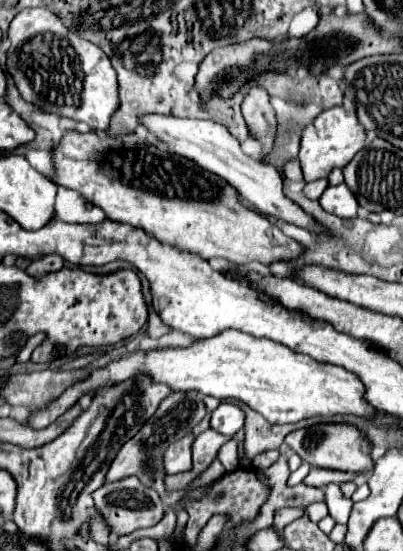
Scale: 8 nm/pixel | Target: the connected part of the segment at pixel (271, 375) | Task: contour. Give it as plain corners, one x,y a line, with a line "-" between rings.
228,330
228,332
222,332
220,336
198,340
188,348
164,348
164,350
154,350
154,352
134,352
134,354
116,358
116,360
108,362
106,366
94,370
84,382
78,382
72,388
68,388
58,400
50,402
46,410
32,412
26,418
26,422
30,422
30,426
34,426
34,428
44,428
44,426
52,424
60,414
64,414
70,404
76,404
86,392
90,392
90,390
98,392
100,388
108,386
108,382
122,382
122,380
128,380
140,372
150,374
152,380
168,384
172,390
198,390
202,394
210,394
210,396
216,396
220,400
244,402
252,410
260,412
272,424
288,424
288,422
300,422
300,420
306,420
312,416
338,416
338,414
340,416
360,416
360,418
372,422
374,418
386,414
386,412
374,408
364,398
366,388
364,388
362,380
356,374
352,374
350,370
336,366
336,364
324,364
324,362
312,360
310,356
304,356
304,354
296,354
290,348
284,348
282,344
276,344
272,340
254,340
252,336
248,336
244,332

